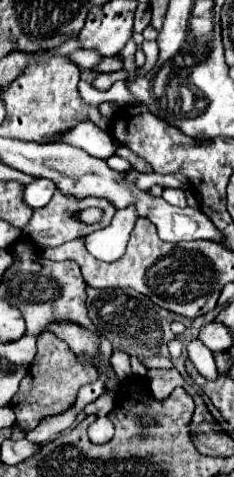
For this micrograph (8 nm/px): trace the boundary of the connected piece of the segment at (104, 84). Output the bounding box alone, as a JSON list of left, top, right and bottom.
[92,71,126,91]

